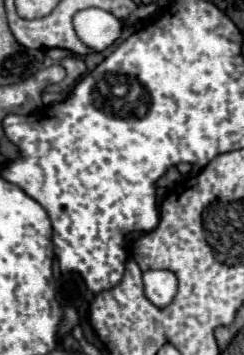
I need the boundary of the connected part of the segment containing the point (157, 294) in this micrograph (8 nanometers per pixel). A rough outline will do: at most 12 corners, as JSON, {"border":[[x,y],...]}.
{"border":[[171,271],[143,273],[145,297],[165,307],[177,293]]}

